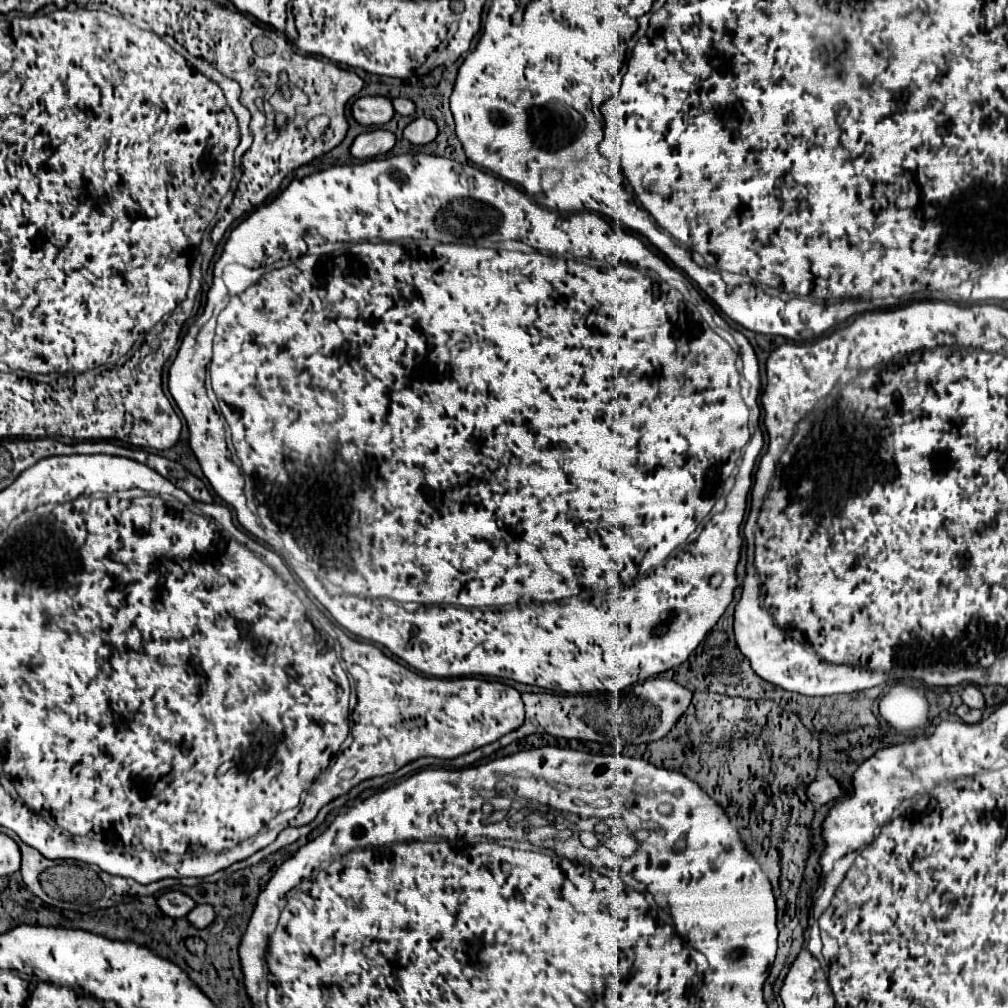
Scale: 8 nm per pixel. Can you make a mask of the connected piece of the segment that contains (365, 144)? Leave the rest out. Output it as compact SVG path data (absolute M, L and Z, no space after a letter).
M377 129L377 131L367 131L355 137L355 141L351 143L349 151L353 157L357 159L371 159L383 153L389 153L395 145L395 135L391 131L385 129Z

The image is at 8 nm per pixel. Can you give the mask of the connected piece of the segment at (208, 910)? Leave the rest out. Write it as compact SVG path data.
M197 905L185 919L197 929L205 929L215 919L215 911L211 905Z

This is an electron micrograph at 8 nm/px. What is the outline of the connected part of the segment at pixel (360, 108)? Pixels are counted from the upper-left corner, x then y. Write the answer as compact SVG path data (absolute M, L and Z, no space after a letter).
M359 97L351 105L351 117L369 127L369 125L385 125L395 115L391 99L387 97Z

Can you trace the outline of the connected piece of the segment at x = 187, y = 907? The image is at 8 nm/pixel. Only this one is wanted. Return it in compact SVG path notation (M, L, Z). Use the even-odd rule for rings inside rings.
M167 891L157 897L157 905L165 915L179 919L179 917L185 917L195 907L195 901L181 891Z

